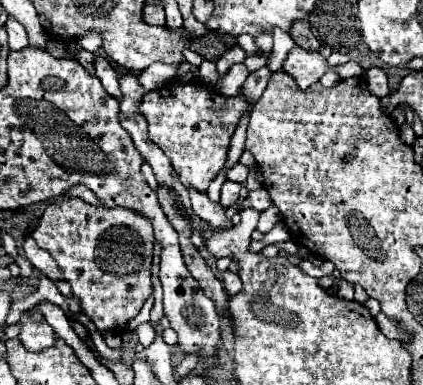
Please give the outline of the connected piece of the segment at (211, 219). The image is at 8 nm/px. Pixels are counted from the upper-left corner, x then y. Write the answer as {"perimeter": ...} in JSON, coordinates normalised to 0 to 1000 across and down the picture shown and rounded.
{"perimeter":[[[449,488],[444,504],[449,504],[449,519],[454,519],[459,551],[463,551],[478,571],[487,571],[492,582],[501,582],[501,587],[511,587],[511,592],[544,592],[544,587],[548,587],[548,577],[544,577],[544,571],[534,566],[534,556],[530,556],[530,540],[515,535],[511,525],[501,525],[487,499],[473,499],[473,494]]]}

